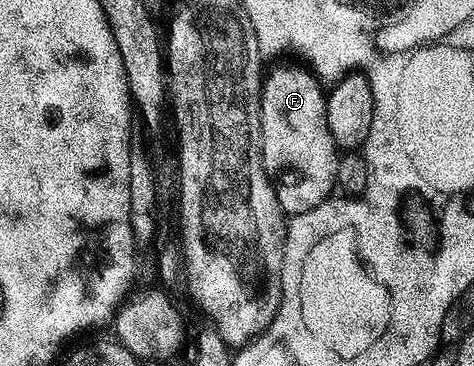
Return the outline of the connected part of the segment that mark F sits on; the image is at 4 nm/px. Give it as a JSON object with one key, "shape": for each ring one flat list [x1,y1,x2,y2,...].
{"shape":[[275,68,268,76,266,73,261,80,259,101,263,164,271,174,276,174,282,168,291,168,281,173,279,180,277,176,275,184,279,204,284,213,291,216,313,210,313,206,332,195,340,158,327,126,327,97,324,89,319,89,320,81,315,73,303,68]]}

